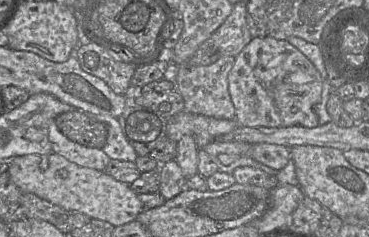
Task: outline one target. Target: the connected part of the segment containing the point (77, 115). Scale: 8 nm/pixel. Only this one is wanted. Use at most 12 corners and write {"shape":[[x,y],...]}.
{"shape":[[72,109],[58,115],[69,140],[102,149],[108,130],[94,115]]}

